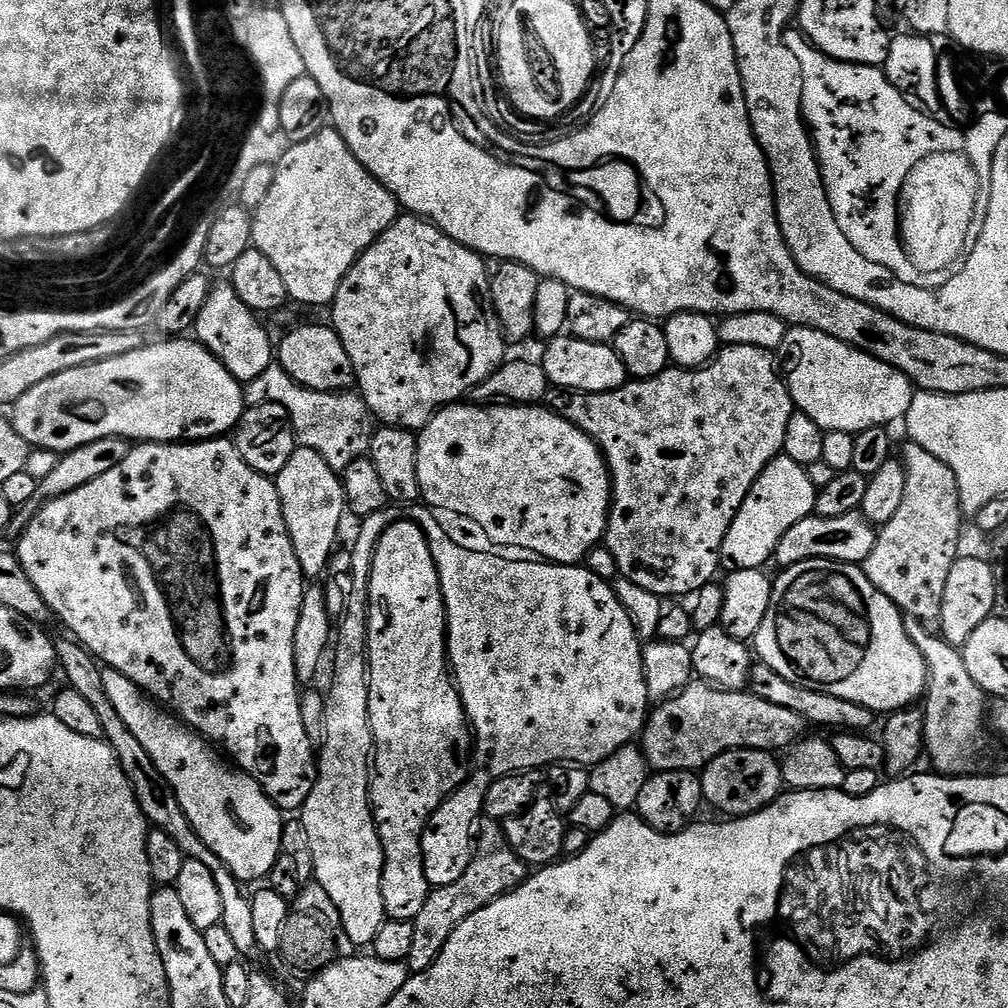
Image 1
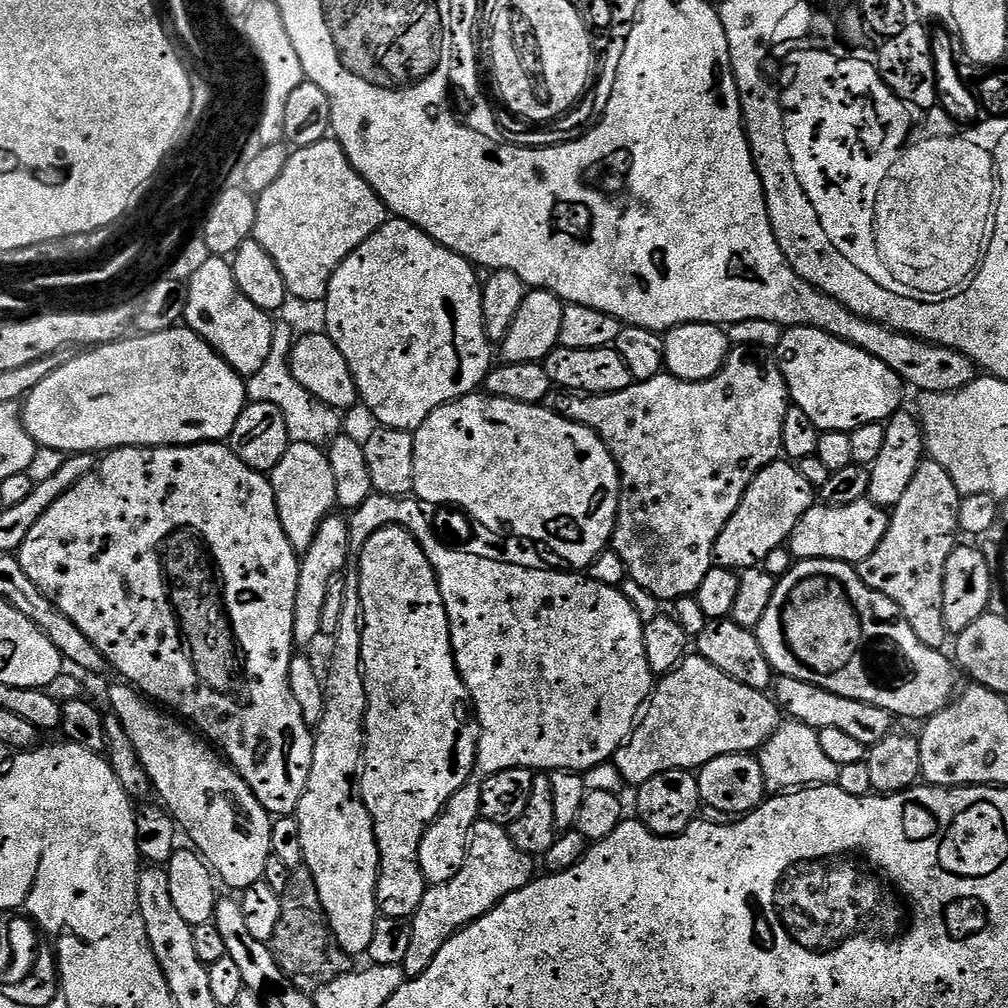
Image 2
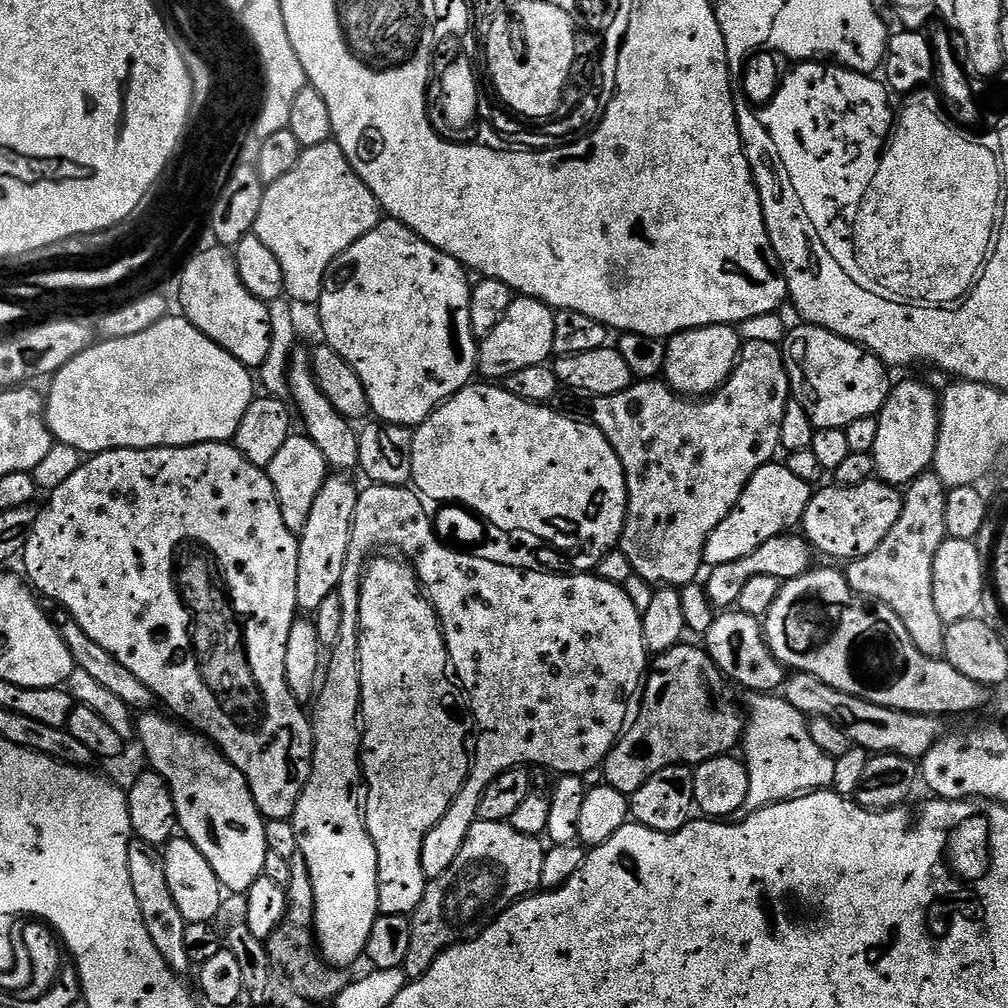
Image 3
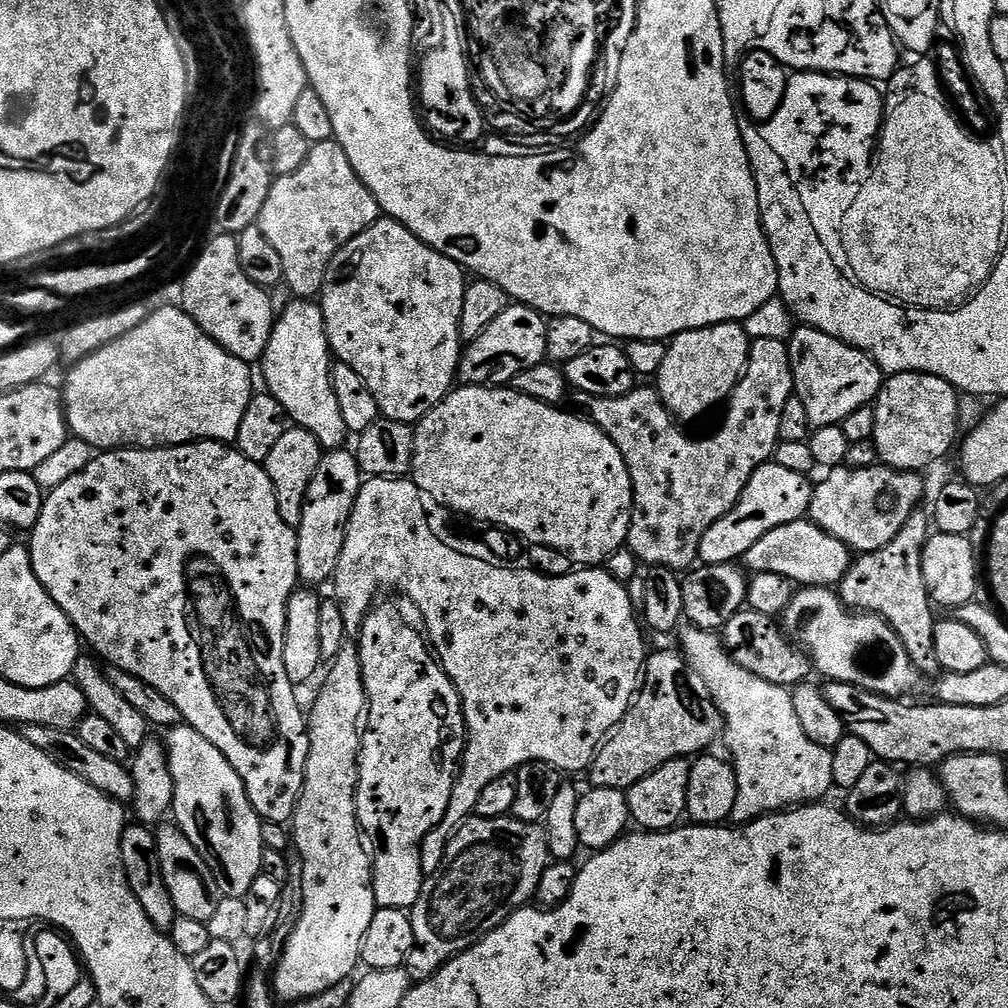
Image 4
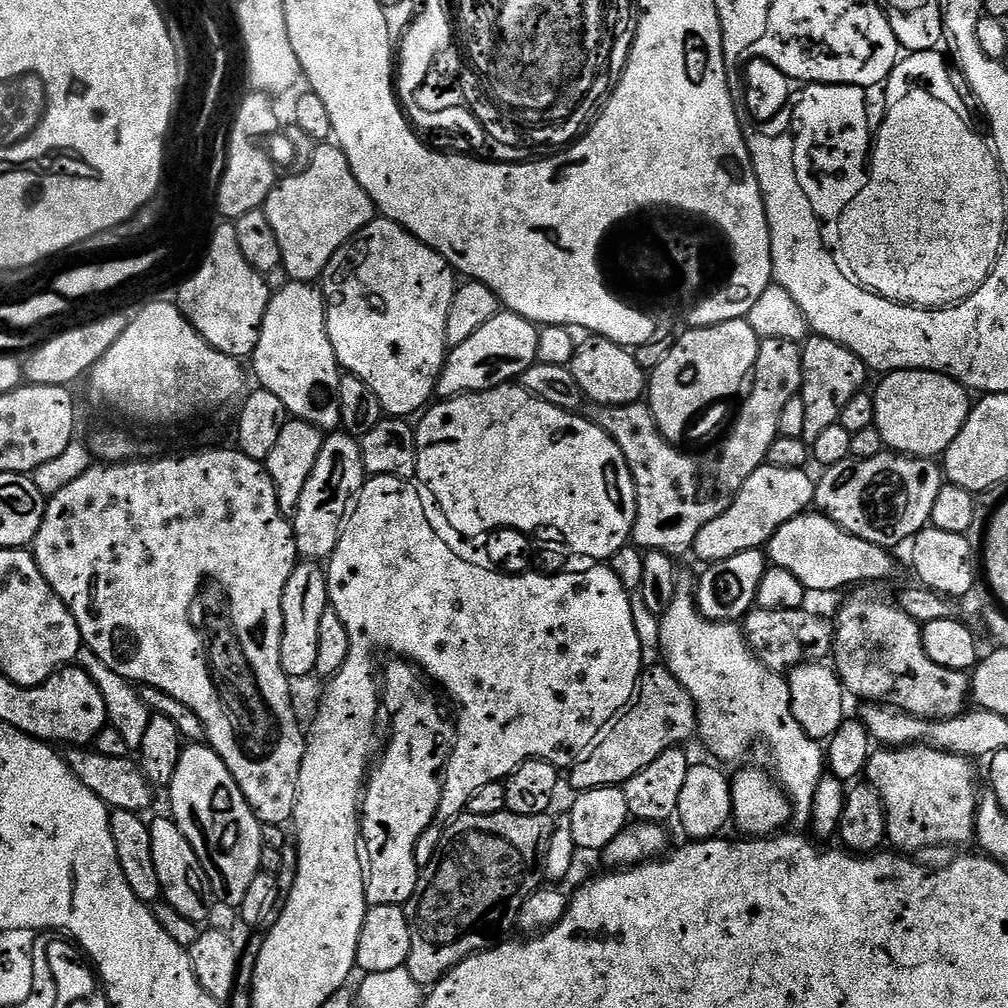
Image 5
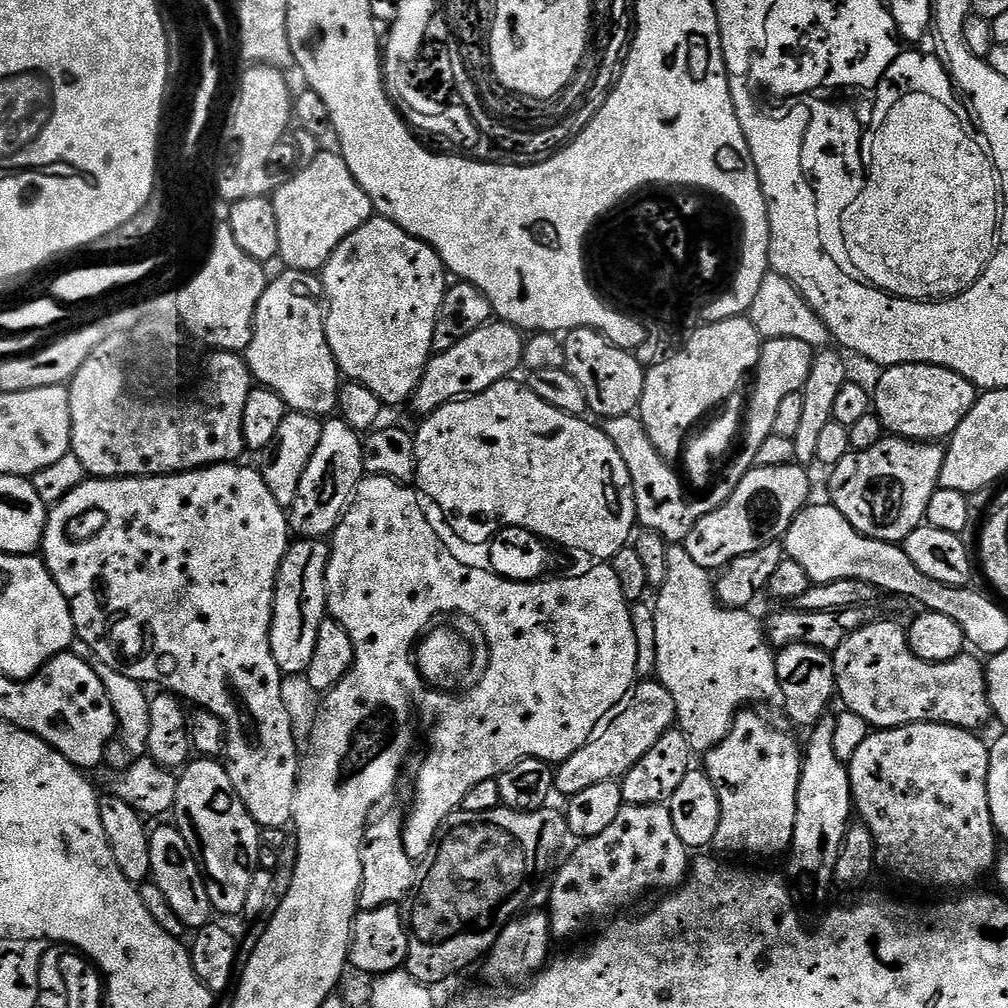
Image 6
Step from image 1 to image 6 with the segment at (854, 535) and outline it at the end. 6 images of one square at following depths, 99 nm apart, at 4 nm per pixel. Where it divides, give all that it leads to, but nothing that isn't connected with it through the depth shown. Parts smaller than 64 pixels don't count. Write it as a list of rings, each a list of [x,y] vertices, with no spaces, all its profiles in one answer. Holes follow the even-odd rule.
[[[885,435],[878,446],[861,452],[851,451],[831,469],[830,503],[863,536],[900,544],[925,523],[926,506],[930,506],[930,498],[940,487],[944,454],[945,449],[936,442]]]

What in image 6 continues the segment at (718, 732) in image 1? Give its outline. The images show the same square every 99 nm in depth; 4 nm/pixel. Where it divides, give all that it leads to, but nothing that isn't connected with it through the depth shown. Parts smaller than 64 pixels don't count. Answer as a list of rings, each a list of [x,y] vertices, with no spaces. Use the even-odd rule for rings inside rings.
[[[644,678],[633,684],[632,688],[604,717],[600,719],[596,728],[592,731],[591,739],[588,739],[582,750],[574,750],[570,758],[563,760],[554,772],[554,788],[561,797],[567,798],[578,794],[578,790],[587,790],[590,786],[598,786],[598,782],[607,780],[619,781],[634,765],[640,761],[642,754],[662,738],[662,734],[673,731],[676,724],[676,707],[674,698],[670,698],[670,690],[662,686],[655,678]]]

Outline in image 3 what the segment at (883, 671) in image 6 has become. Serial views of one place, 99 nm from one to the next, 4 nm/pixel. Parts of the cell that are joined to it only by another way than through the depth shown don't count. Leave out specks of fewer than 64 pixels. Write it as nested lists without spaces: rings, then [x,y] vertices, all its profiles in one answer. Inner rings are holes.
[[[929,470],[907,485],[903,497],[902,514],[898,514],[894,530],[890,530],[870,554],[847,565],[848,585],[864,599],[890,606],[890,610],[902,618],[906,634],[914,638],[914,646],[918,646],[922,654],[938,660],[946,650],[946,625],[938,615],[938,606],[934,606],[934,554],[938,554],[938,546],[942,546],[948,536],[948,489],[936,477],[935,471]]]

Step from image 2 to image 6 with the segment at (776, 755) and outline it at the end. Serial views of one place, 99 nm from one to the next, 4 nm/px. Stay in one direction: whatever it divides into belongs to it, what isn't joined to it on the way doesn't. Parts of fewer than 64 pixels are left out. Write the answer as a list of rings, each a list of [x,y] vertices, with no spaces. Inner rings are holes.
[[[676,542],[671,545],[666,554],[666,582],[662,582],[662,586],[655,593],[654,599],[654,638],[656,639],[656,670],[655,679],[659,680],[662,686],[666,686],[666,690],[670,690],[670,698],[674,698],[674,706],[676,707],[676,724],[678,730],[686,738],[686,742],[692,747],[693,753],[707,754],[711,748],[716,746],[722,738],[726,738],[726,734],[732,728],[732,720],[736,717],[736,713],[741,711],[751,700],[776,700],[780,687],[778,686],[778,678],[776,677],[776,657],[771,644],[766,642],[764,635],[763,623],[758,619],[755,620],[751,616],[751,611],[743,608],[725,608],[720,603],[720,599],[716,597],[716,586],[714,576],[711,571],[702,566],[698,566],[698,562],[694,562],[694,558],[690,558],[690,554],[686,554],[683,543]]]

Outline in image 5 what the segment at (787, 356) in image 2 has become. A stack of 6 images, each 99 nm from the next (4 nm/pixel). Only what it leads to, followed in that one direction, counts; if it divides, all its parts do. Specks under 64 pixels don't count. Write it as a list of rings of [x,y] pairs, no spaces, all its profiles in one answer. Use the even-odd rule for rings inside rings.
[[[815,334],[809,335],[803,341],[802,354],[802,386],[799,395],[806,406],[806,430],[802,437],[805,444],[811,446],[814,438],[826,430],[826,426],[837,423],[840,419],[842,406],[854,394],[858,394],[865,387],[870,369],[846,346],[838,346],[838,342],[830,342],[830,338],[822,338]]]

